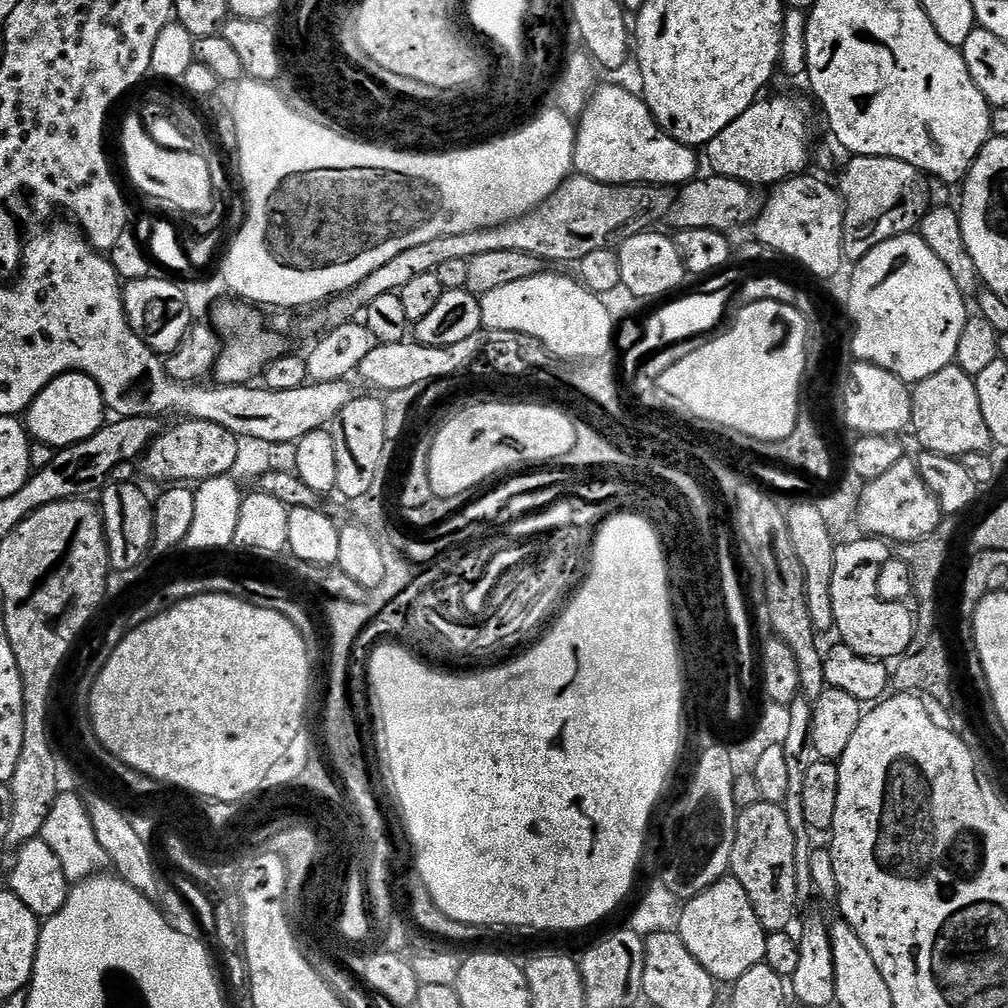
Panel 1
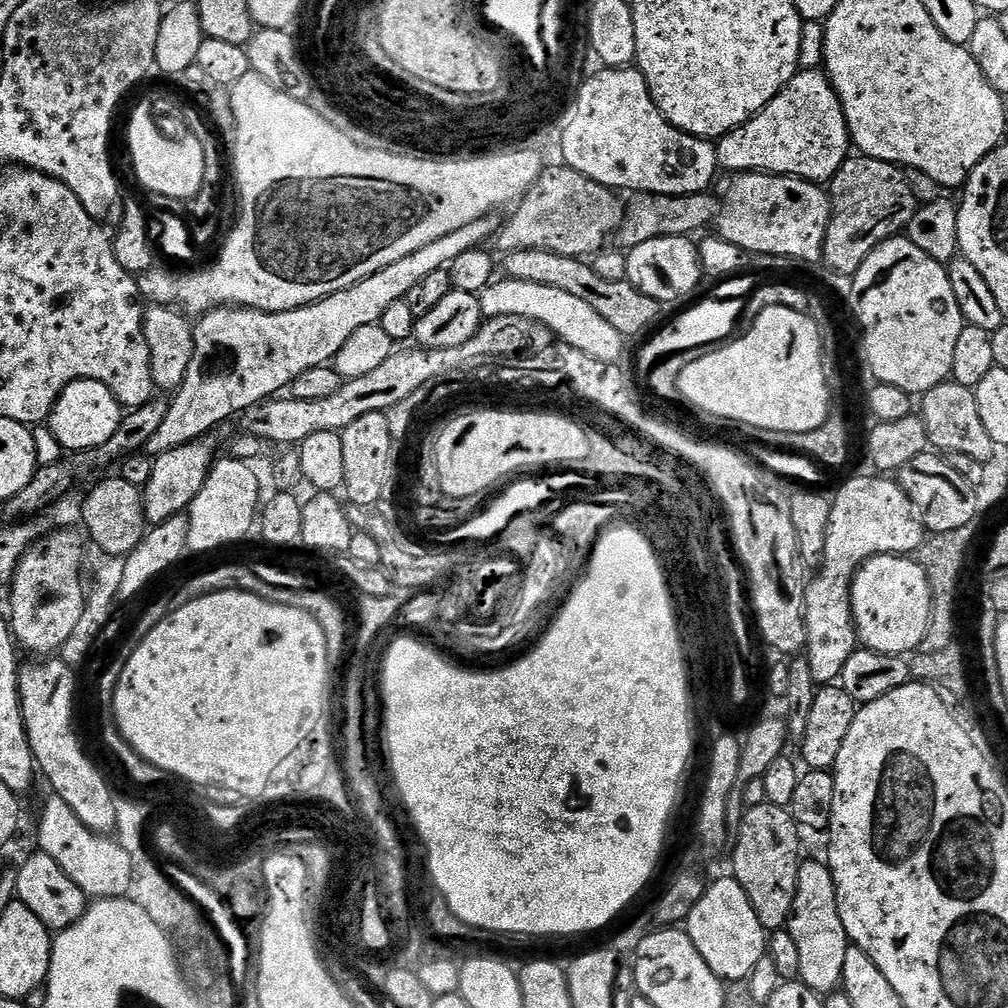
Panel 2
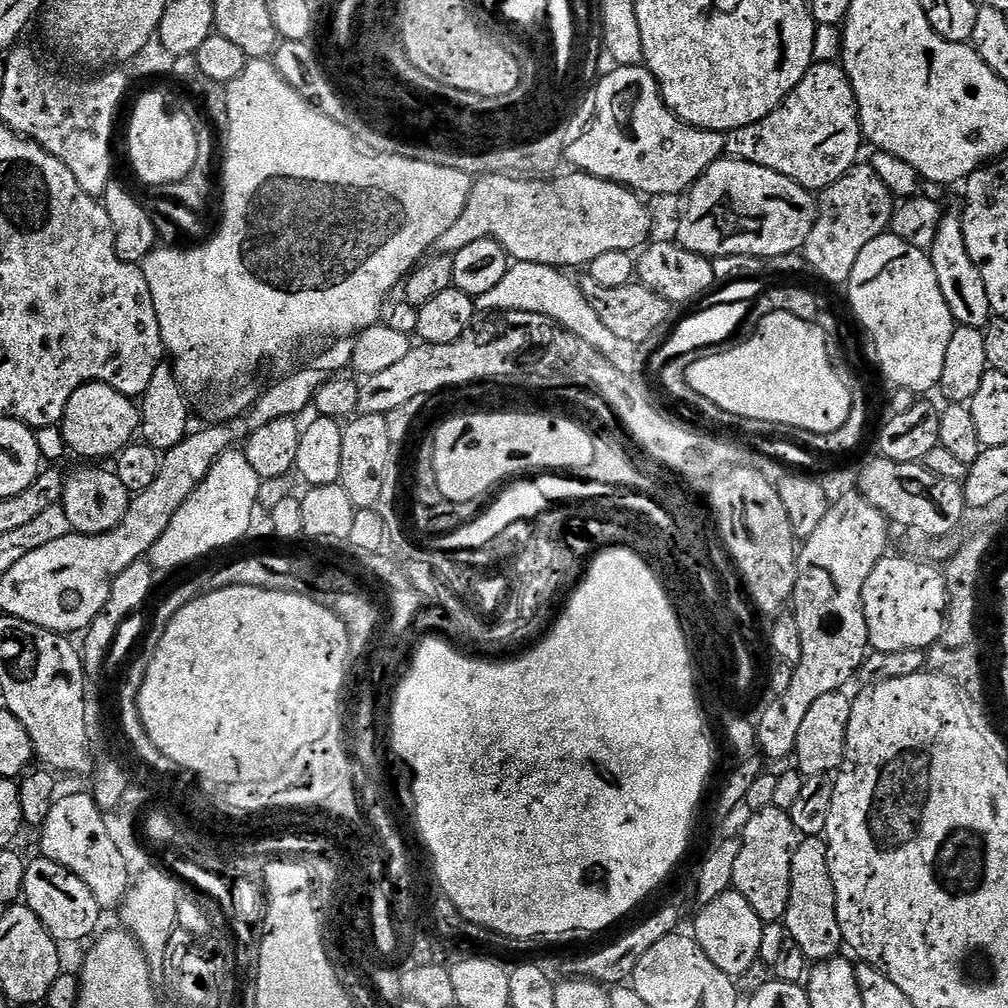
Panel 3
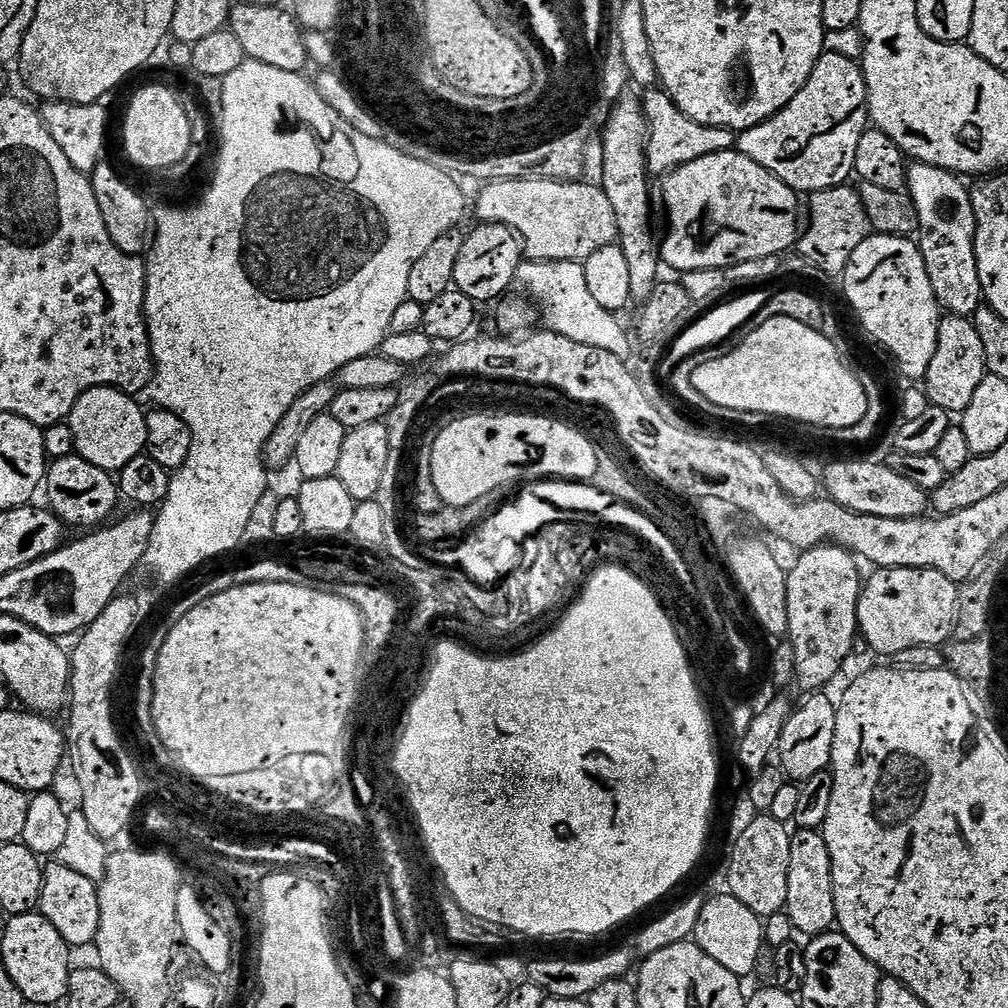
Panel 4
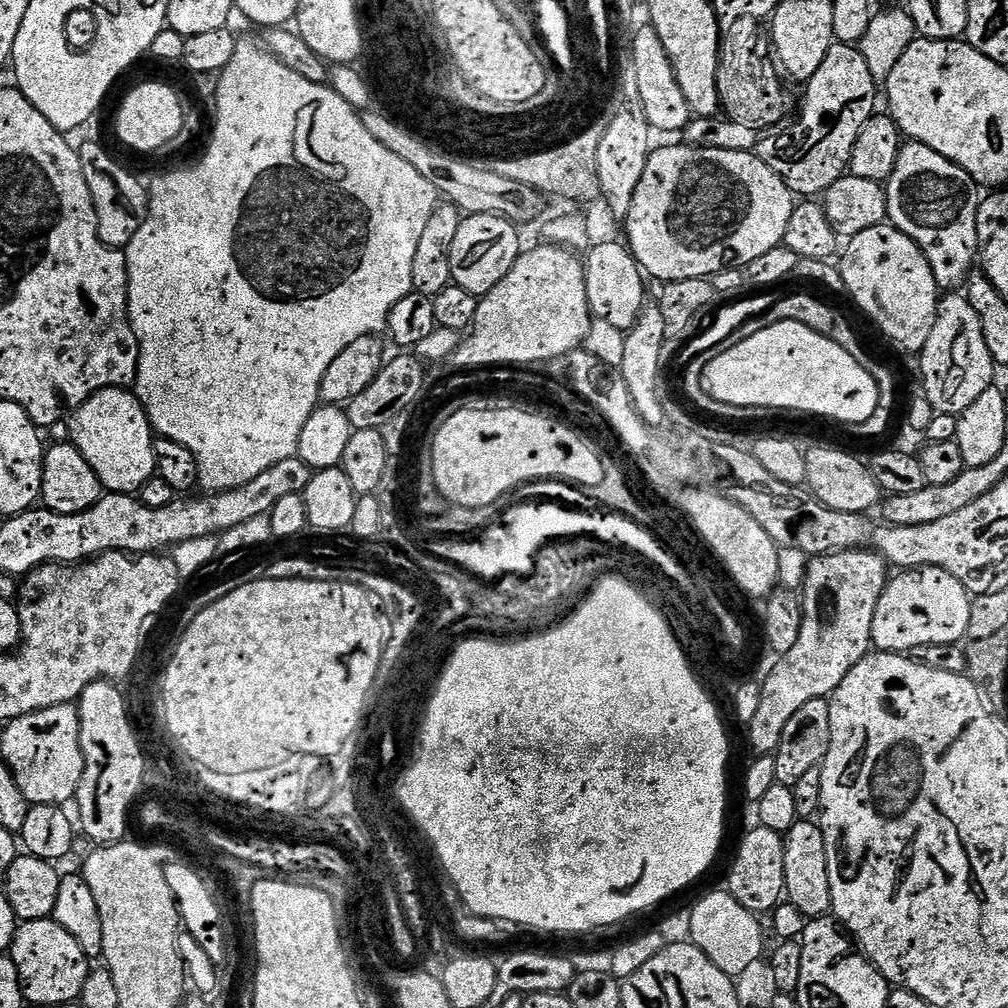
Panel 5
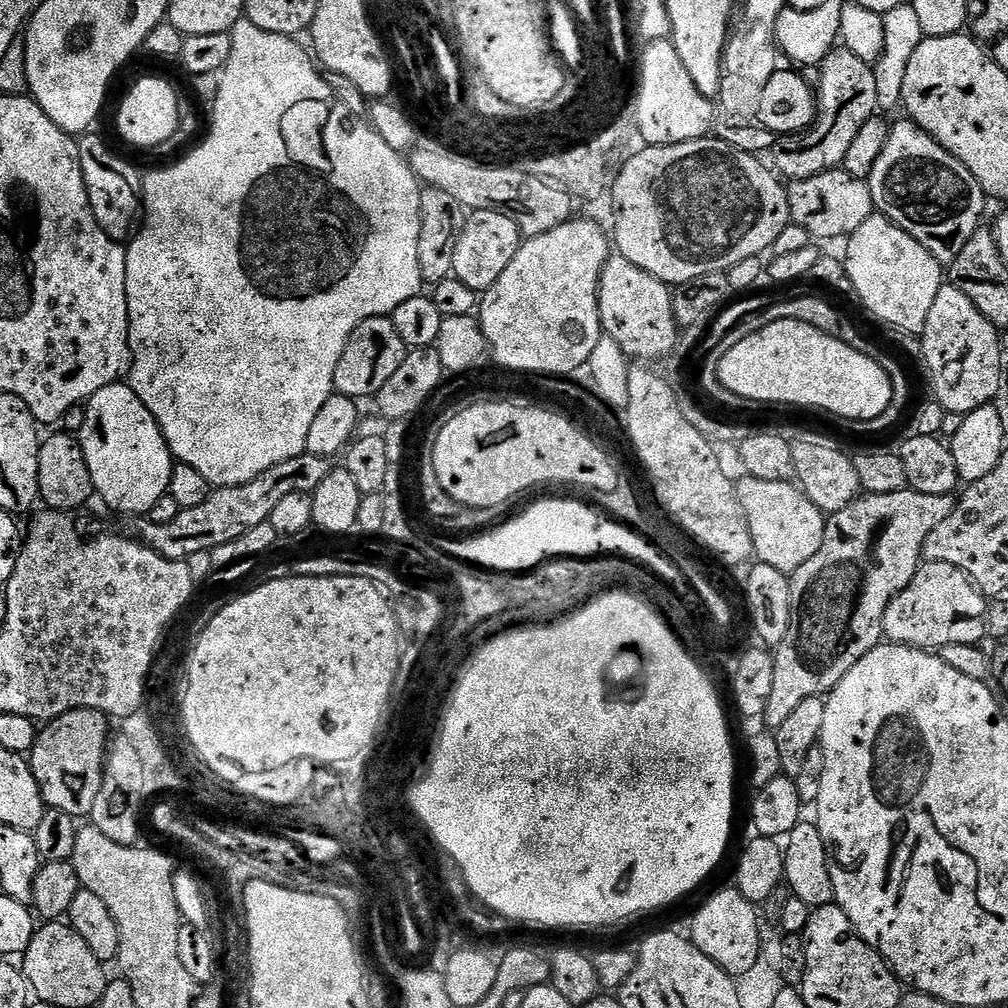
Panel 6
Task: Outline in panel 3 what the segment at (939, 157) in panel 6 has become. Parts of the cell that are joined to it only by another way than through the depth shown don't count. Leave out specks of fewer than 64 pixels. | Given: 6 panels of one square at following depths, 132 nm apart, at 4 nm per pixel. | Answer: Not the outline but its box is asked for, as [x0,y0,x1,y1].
[930,215,994,330]

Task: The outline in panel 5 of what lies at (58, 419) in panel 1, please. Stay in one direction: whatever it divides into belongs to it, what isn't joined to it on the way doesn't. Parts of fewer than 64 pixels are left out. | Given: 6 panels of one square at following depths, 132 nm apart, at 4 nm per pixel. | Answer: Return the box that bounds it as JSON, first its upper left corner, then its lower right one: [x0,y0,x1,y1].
[70,388,156,493]

